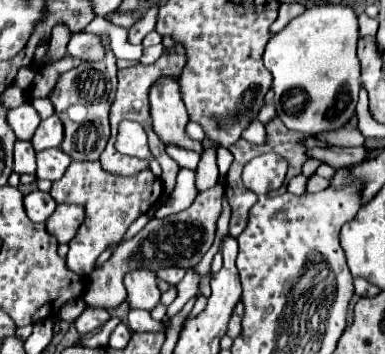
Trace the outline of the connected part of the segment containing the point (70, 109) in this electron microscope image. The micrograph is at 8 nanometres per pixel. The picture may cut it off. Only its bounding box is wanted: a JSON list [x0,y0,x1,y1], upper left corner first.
[49,51,117,161]

